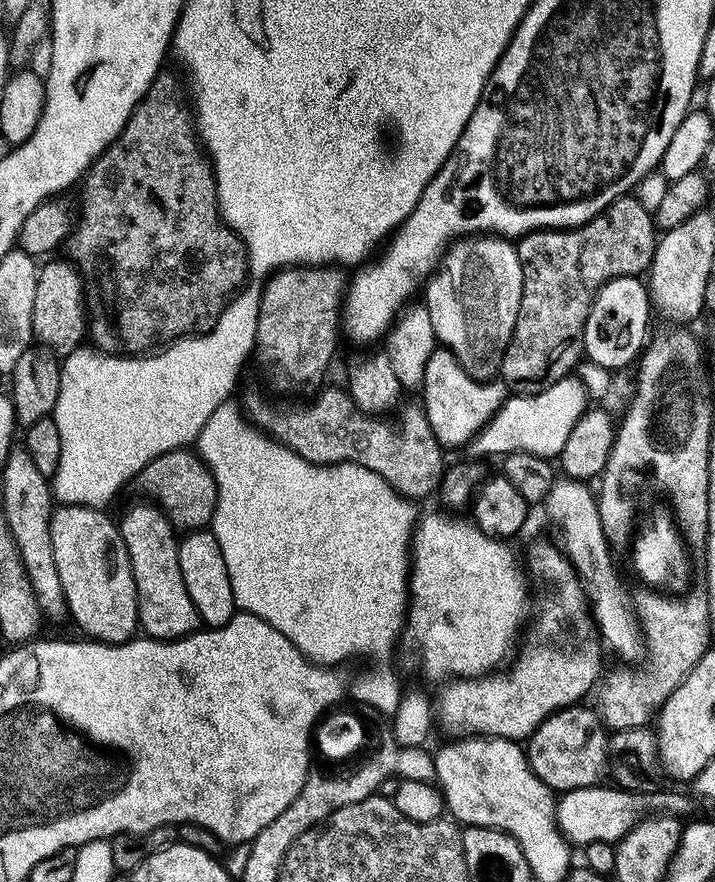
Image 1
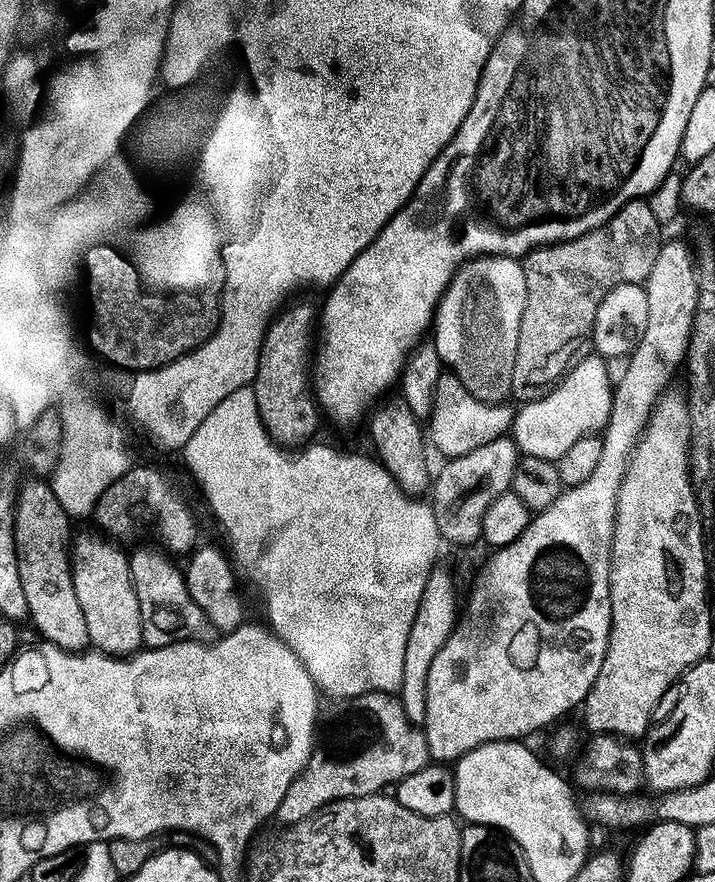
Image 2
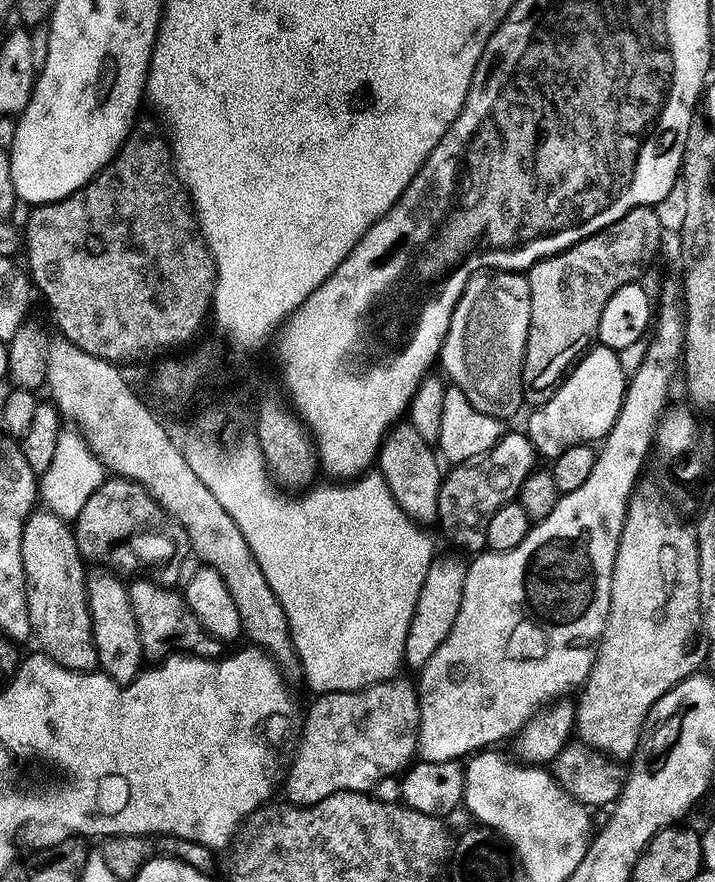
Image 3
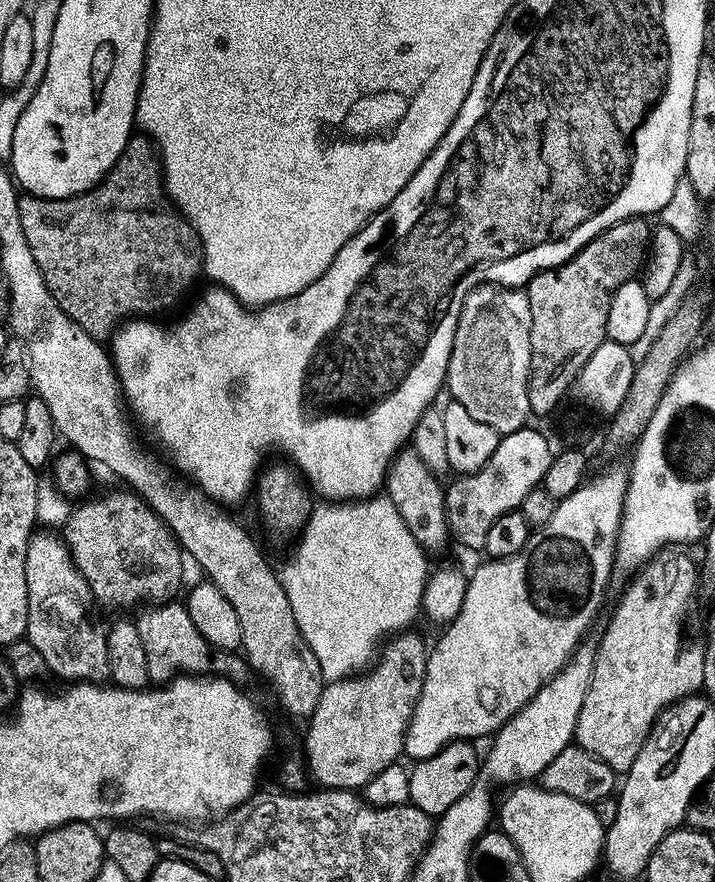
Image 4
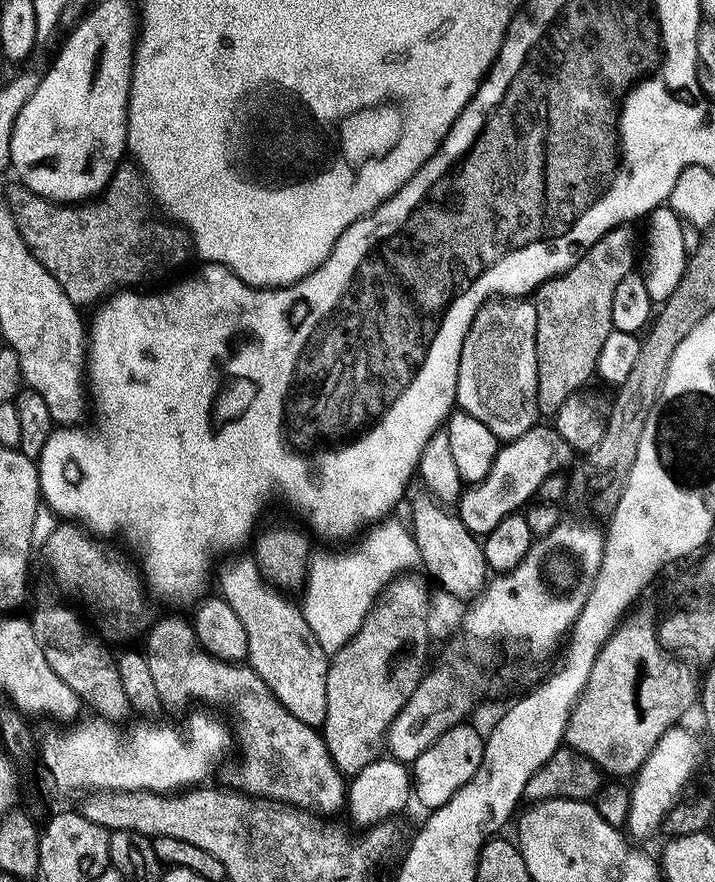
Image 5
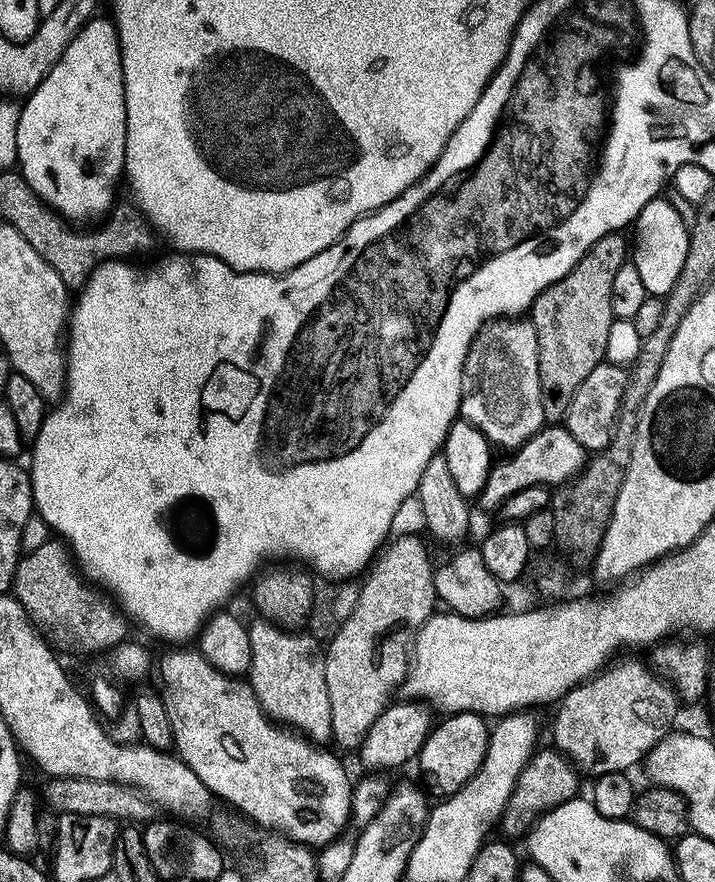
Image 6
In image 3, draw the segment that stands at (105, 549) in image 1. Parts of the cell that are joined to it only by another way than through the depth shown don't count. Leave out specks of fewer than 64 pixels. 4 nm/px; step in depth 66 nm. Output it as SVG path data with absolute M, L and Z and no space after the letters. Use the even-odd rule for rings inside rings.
M92 572L87 577L88 608L92 616L94 646L97 648L99 671L119 684L130 684L146 664L138 622L128 597L128 584L112 572Z

